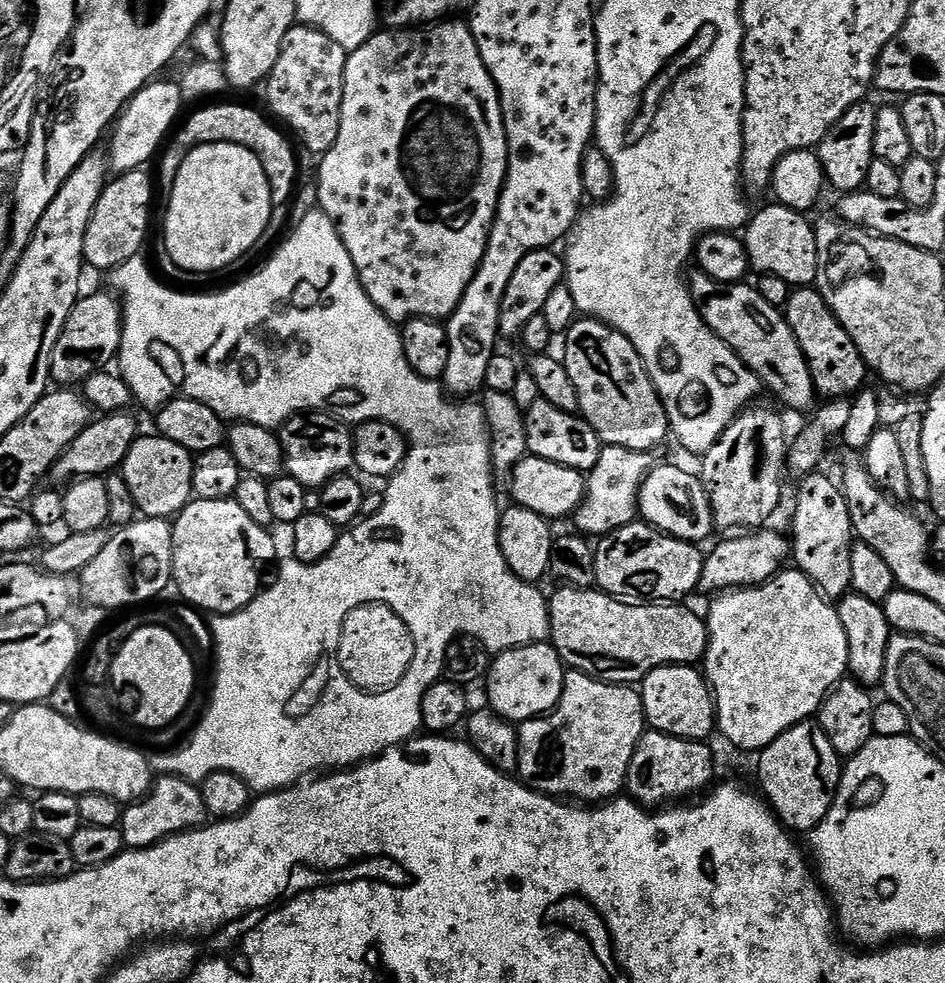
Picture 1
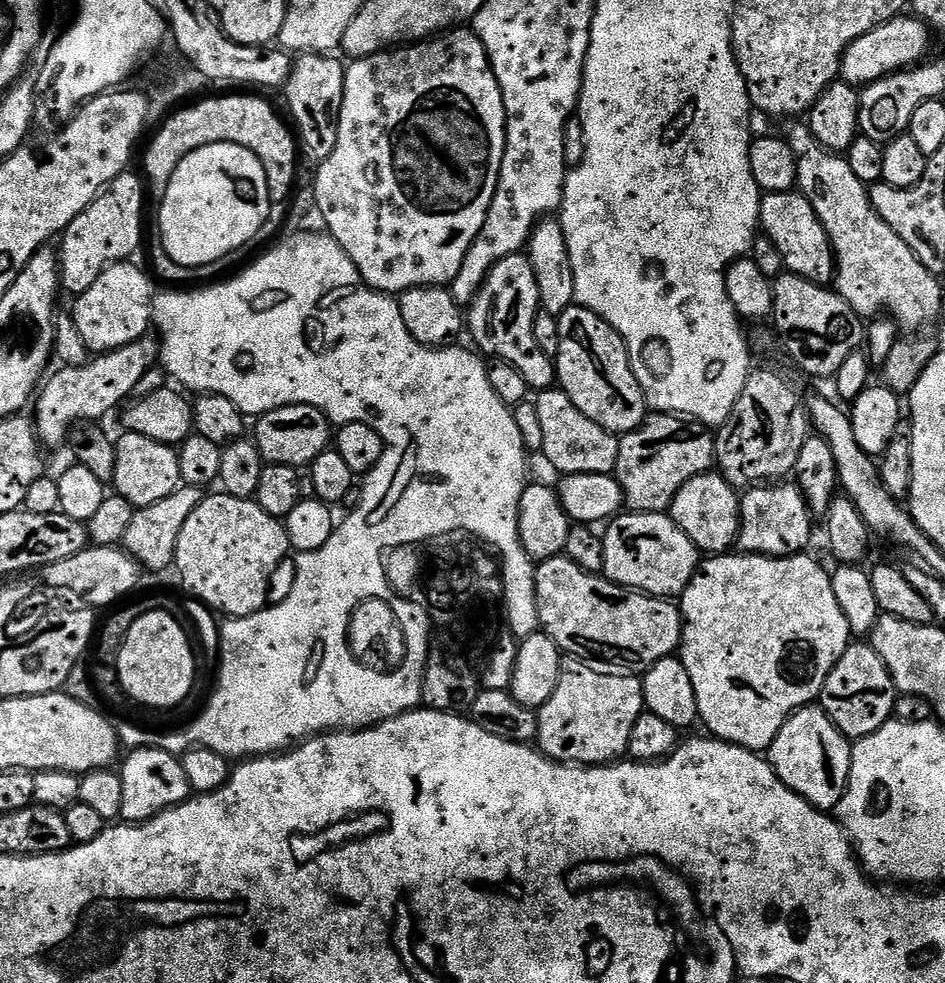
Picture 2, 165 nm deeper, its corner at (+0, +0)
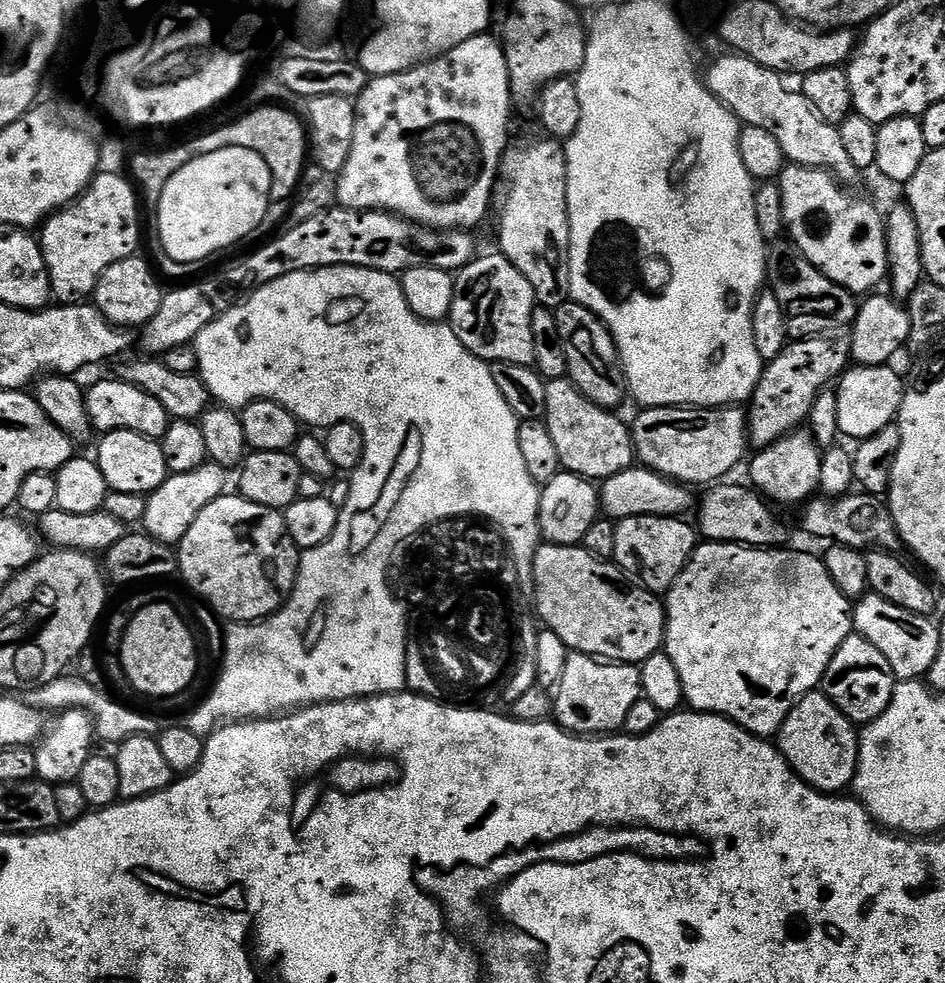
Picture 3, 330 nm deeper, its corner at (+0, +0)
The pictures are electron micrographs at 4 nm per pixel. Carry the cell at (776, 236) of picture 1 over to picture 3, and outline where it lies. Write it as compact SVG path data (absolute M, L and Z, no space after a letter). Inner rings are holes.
M788 164L778 177L786 236L826 278L853 294L871 293L888 275L885 217L868 200L851 196L831 172Z

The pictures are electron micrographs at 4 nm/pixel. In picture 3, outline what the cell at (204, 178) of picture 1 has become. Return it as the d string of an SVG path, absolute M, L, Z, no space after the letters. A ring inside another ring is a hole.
M223 148L214 150L214 154L202 154L194 158L194 162L182 166L182 170L178 170L170 182L166 182L160 201L154 205L156 228L160 231L160 244L165 254L176 264L196 264L246 239L263 222L268 212L268 204L272 200L271 185L270 166L266 166L266 162L262 162L254 150Z

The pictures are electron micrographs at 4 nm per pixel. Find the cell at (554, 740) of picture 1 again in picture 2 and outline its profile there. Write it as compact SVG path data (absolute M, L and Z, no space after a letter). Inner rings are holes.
M568 658L560 665L554 694L538 710L534 744L558 764L607 766L627 753L630 730L634 730L634 722L645 711L640 676L598 674L584 661Z

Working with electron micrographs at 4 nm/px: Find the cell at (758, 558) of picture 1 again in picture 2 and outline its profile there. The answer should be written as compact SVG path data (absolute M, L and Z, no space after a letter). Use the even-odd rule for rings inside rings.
M772 482L767 486L753 486L740 496L740 534L738 548L741 553L754 556L795 556L803 553L812 540L813 519L799 488L792 482Z

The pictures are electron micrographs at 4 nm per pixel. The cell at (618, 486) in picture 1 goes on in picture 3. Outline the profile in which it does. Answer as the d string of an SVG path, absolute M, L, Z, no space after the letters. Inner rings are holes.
M740 406L644 408L637 414L636 421L631 421L630 431L635 459L643 467L667 480L689 486L712 486L723 481L727 472L745 463L750 452L748 418Z

